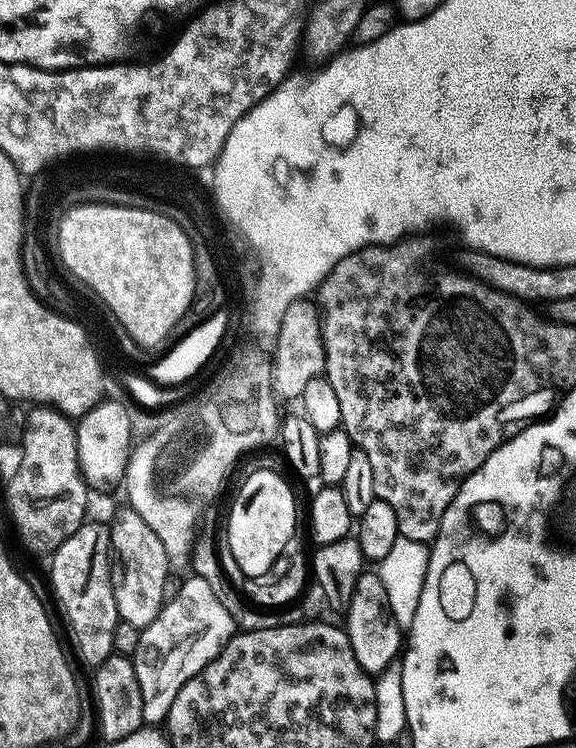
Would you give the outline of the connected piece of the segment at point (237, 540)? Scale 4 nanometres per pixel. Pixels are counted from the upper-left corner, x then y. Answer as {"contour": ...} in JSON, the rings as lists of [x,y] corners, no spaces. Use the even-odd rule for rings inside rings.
{"contour":[[[260,468],[252,472],[240,484],[236,497],[232,500],[232,509],[228,512],[226,529],[229,534],[229,546],[226,549],[231,563],[238,563],[245,576],[261,576],[274,566],[275,559],[286,550],[286,542],[297,535],[296,496],[292,488],[276,472]]]}

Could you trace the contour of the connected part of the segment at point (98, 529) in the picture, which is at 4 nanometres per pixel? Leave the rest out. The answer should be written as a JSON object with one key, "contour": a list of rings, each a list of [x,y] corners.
{"contour":[[[85,522],[50,556],[52,588],[56,591],[56,600],[60,603],[61,610],[64,611],[72,648],[82,663],[92,664],[91,666],[99,666],[107,656],[113,655],[114,626],[121,620],[114,606],[111,546],[112,537],[107,523]]]}

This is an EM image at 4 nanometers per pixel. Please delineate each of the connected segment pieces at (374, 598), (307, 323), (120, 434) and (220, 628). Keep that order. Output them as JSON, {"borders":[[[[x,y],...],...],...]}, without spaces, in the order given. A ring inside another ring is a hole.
{"borders":[[[[379,571],[361,572],[358,582],[354,582],[354,594],[348,603],[346,615],[346,631],[354,650],[354,658],[358,658],[358,662],[367,672],[379,674],[401,655],[402,629],[394,614],[390,614],[390,602],[386,602],[386,586],[382,586]]],[[[299,298],[291,302],[275,335],[276,348],[272,357],[272,387],[281,399],[299,399],[310,378],[325,371],[325,348],[320,333],[320,312],[315,301]]],[[[101,399],[85,416],[75,421],[80,477],[93,493],[108,492],[111,488],[119,489],[123,485],[124,473],[130,467],[128,455],[134,445],[127,405],[108,399]]],[[[189,575],[176,594],[169,597],[158,618],[141,629],[132,661],[142,690],[145,723],[152,726],[163,723],[182,686],[200,673],[224,649],[228,639],[236,635],[236,620],[216,594],[217,589],[202,578]]]]}

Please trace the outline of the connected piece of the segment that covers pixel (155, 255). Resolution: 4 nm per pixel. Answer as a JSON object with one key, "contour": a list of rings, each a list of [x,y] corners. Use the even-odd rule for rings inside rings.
{"contour":[[[82,204],[69,207],[67,211],[61,215],[58,221],[56,232],[56,244],[58,247],[59,256],[62,262],[69,270],[82,282],[86,282],[86,286],[90,290],[94,290],[98,294],[98,298],[106,302],[110,310],[114,312],[114,317],[118,318],[118,322],[125,328],[126,333],[134,340],[141,348],[152,350],[156,348],[172,331],[176,328],[176,323],[180,319],[189,315],[189,308],[192,304],[193,291],[193,261],[192,261],[192,244],[185,239],[184,233],[180,231],[177,222],[169,221],[166,217],[154,214],[152,210],[128,209],[122,207],[110,207],[107,204]]]}

